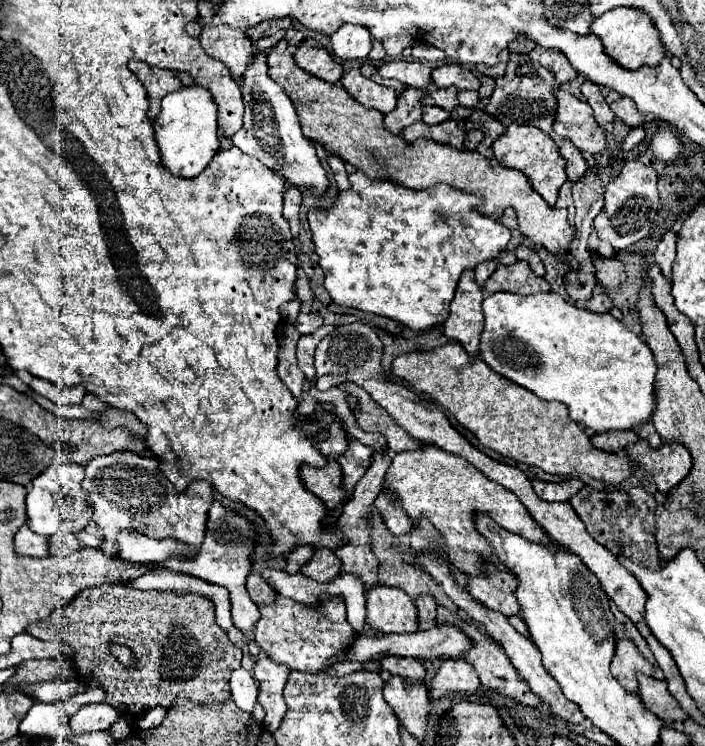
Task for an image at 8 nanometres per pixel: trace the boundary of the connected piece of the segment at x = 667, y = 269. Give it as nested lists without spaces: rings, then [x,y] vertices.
[[[668,229],[668,231],[664,231],[664,235],[658,241],[658,247],[654,251],[654,263],[658,263],[658,267],[662,269],[662,275],[666,279],[672,277],[672,263],[676,257],[676,241],[678,241],[678,235],[674,233],[674,229]]]

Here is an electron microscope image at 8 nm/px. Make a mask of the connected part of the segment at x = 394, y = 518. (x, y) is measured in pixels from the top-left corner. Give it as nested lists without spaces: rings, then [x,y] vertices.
[[[380,493],[378,499],[376,499],[376,509],[380,511],[384,523],[388,525],[388,529],[394,533],[394,535],[404,535],[412,529],[414,521],[408,517],[406,511],[402,509],[396,509],[394,503],[392,503],[392,497],[388,493]]]

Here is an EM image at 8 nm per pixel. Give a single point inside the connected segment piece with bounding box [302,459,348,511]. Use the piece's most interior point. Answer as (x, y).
(326, 483)

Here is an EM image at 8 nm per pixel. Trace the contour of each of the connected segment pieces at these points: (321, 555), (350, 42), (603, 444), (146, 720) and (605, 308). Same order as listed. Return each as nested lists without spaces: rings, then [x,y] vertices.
[[[328,549],[314,551],[312,559],[302,567],[302,573],[318,583],[330,583],[340,575],[340,561]]]
[[[344,25],[340,31],[330,35],[332,43],[332,55],[336,55],[342,61],[364,61],[372,49],[370,31],[360,25]]]
[[[608,431],[608,433],[598,433],[592,437],[592,445],[608,453],[616,453],[618,449],[624,449],[626,445],[636,441],[638,441],[638,435],[634,431]]]
[[[154,707],[154,709],[148,711],[144,717],[140,717],[136,725],[138,725],[140,729],[152,729],[152,727],[158,727],[162,721],[164,721],[164,709],[160,709],[160,707],[156,709],[156,707]]]
[[[598,291],[598,293],[592,295],[592,299],[586,301],[586,309],[594,311],[594,313],[608,313],[612,309],[612,301],[610,301],[608,295]]]

